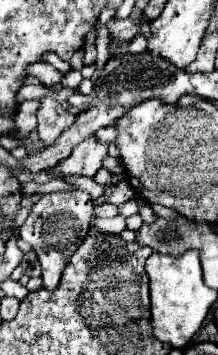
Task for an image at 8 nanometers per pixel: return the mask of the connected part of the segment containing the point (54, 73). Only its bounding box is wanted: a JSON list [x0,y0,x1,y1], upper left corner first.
[26,61,64,87]

